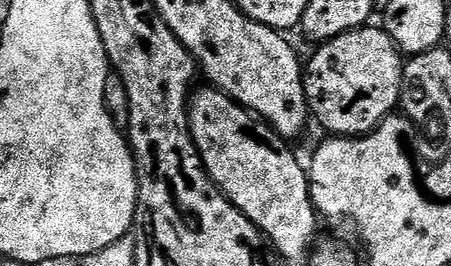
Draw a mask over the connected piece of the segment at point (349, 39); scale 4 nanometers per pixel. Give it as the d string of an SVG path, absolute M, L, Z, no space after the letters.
M365 26L342 34L333 40L323 41L320 48L304 68L304 93L308 99L308 111L325 128L325 133L334 136L367 136L388 116L400 102L400 84L404 81L402 53L388 37L383 27Z

